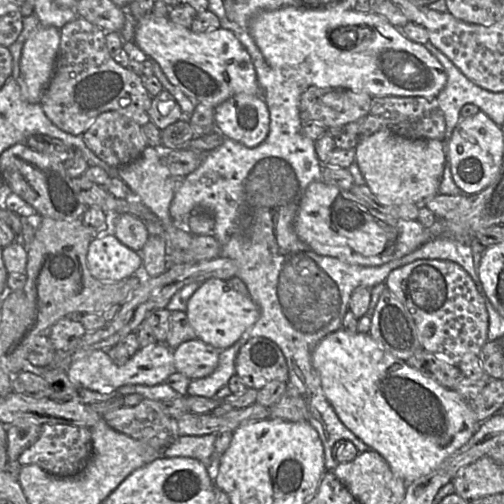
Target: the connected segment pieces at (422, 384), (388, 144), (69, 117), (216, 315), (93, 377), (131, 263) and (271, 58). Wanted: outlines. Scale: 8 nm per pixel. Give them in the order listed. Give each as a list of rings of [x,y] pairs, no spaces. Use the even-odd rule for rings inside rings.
[[[343,328],[330,333],[314,348],[312,364],[320,376],[328,401],[342,423],[370,450],[378,452],[392,472],[406,484],[438,469],[471,439],[481,424],[470,403],[454,389],[443,387],[407,362],[394,357],[370,333],[349,333]]]
[[[380,130],[358,139],[355,162],[365,184],[378,197],[384,197],[396,204],[414,203],[425,206],[425,201],[438,194],[445,155],[440,140],[410,139]]]
[[[82,17],[60,29],[54,72],[40,105],[55,126],[75,136],[82,136],[97,116],[107,111],[117,111],[140,127],[150,121],[153,98],[144,87],[141,76],[114,61],[107,49],[105,34]]]
[[[210,278],[202,282],[187,303],[186,315],[197,339],[224,350],[237,342],[260,317],[260,309],[250,296],[244,296],[224,280]]]
[[[152,344],[140,348],[124,365],[115,364],[106,350],[92,350],[83,357],[76,358],[67,370],[69,379],[85,388],[97,392],[114,391],[124,385],[153,386],[165,383],[176,372],[173,349],[165,344]]]
[[[104,233],[92,239],[87,253],[91,275],[102,282],[119,282],[141,274],[140,253],[122,244],[114,234]]]
[[[287,6],[259,13],[251,21],[250,32],[266,62],[301,85],[342,87],[371,97],[437,97],[447,82],[444,67],[423,44],[411,41],[375,12],[334,8],[312,11]],[[366,27],[372,34],[357,45],[339,47],[330,39],[330,33],[339,30],[336,41],[340,39],[344,44],[357,28]]]

